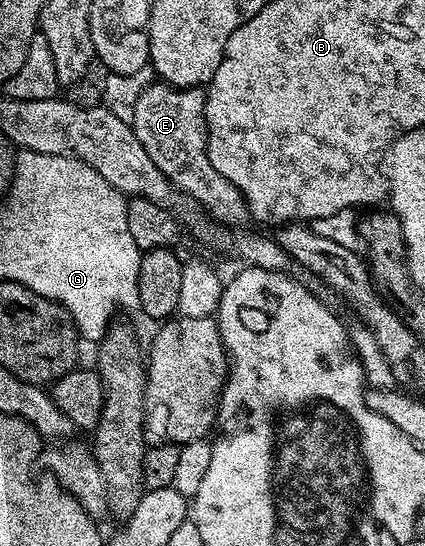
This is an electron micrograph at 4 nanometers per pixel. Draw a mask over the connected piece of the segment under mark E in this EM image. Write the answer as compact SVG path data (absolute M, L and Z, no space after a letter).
M163 81L149 82L144 88L142 97L138 97L138 105L134 105L134 117L130 124L132 131L142 141L142 149L150 153L154 165L162 169L165 177L172 182L177 192L185 191L194 202L200 203L204 211L209 211L211 218L217 224L225 228L236 229L249 222L248 202L244 195L214 165L210 163L208 156L208 123L204 120L204 96L205 92L198 87L172 87Z

